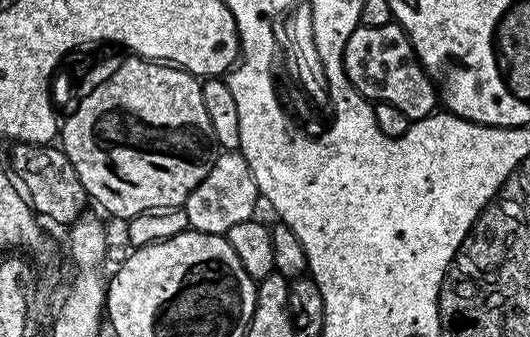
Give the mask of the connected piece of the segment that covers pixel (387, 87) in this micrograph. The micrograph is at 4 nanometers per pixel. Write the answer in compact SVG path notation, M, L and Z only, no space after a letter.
M395 20L390 24L382 24L382 28L359 25L354 32L350 32L350 40L346 40L346 48L344 49L344 71L350 80L350 84L354 84L358 93L367 98L369 102L373 104L377 102L394 104L394 108L406 112L409 120L425 118L437 109L438 87L418 60L418 56L408 39L408 34Z

